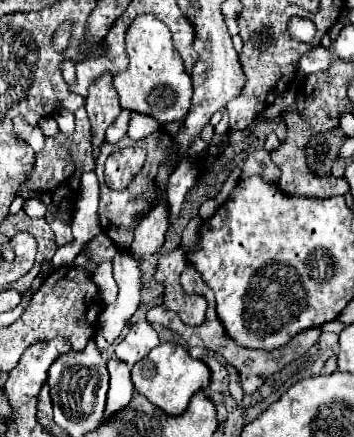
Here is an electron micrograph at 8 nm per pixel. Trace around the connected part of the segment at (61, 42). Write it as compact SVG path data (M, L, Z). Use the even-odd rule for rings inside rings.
M61 25L55 35L53 35L53 45L55 45L55 51L65 51L69 47L69 39L71 39L71 25Z

